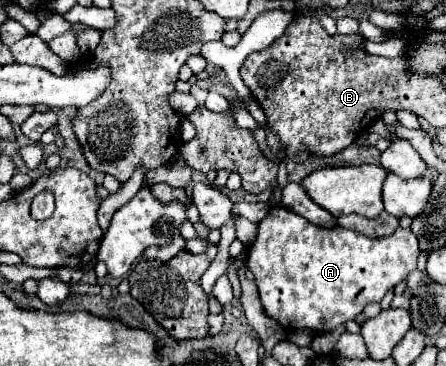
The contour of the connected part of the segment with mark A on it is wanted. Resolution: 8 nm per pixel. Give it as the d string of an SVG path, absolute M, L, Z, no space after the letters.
M275 206L259 222L259 236L247 254L247 266L255 274L259 286L259 298L269 318L277 320L283 328L305 328L309 332L329 332L339 324L353 320L369 302L381 302L381 298L409 272L417 268L417 238L407 228L397 228L393 234L383 238L369 238L361 232L333 226L321 228L307 222L303 216Z

